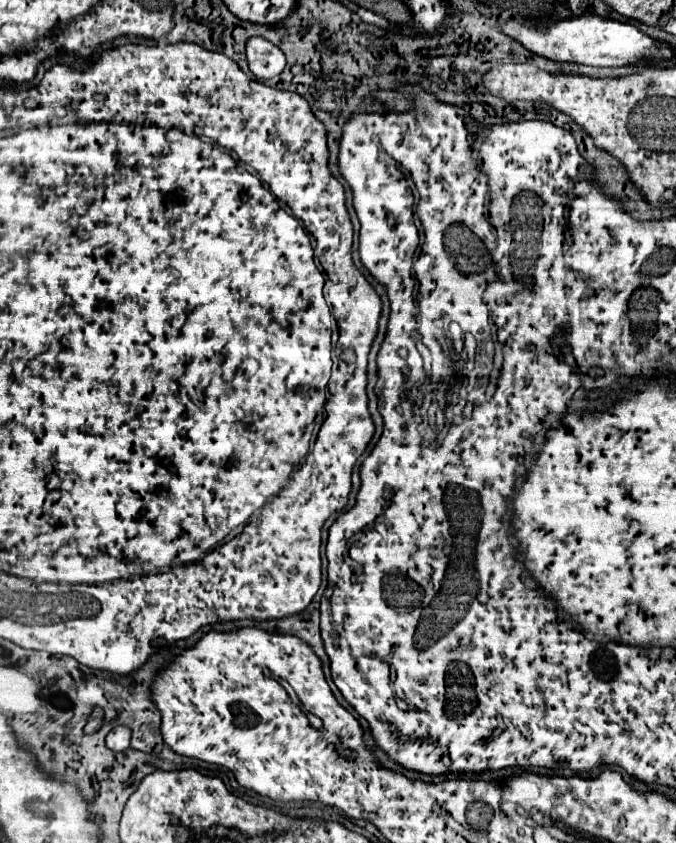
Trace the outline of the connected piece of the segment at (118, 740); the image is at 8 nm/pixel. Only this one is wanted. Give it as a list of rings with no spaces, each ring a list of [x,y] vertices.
[[[115,726],[109,734],[107,734],[107,748],[111,748],[113,752],[123,752],[129,748],[131,742],[131,730],[127,726]]]

